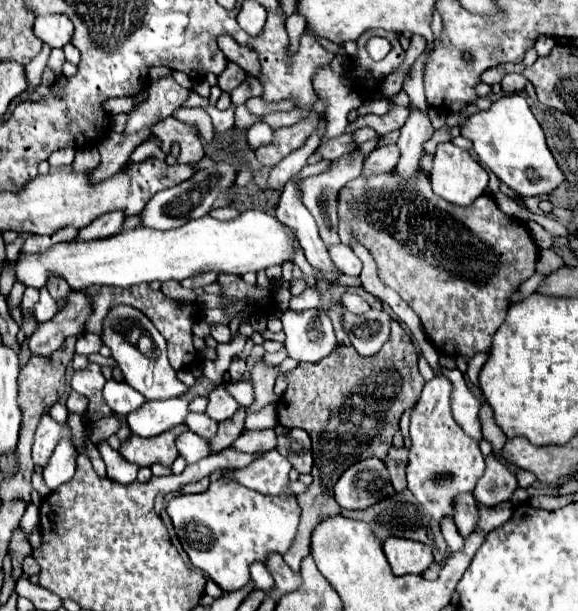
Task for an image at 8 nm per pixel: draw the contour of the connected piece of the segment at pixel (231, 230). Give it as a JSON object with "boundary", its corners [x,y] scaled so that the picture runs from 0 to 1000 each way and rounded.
{"boundary":[[[424,344],[417,347],[410,357],[382,363],[372,360],[365,354],[351,354],[341,360],[330,360],[327,367],[306,373],[306,376],[289,376],[289,380],[275,380],[275,376],[261,376],[261,373],[234,373],[223,380],[206,380],[192,390],[178,390],[178,393],[157,393],[157,396],[112,396],[112,399],[95,399],[88,409],[74,412],[74,416],[36,416],[33,429],[29,429],[29,458],[36,458],[43,468],[57,468],[57,471],[71,471],[81,462],[81,448],[102,448],[109,452],[123,475],[140,475],[161,465],[185,465],[185,468],[209,468],[209,471],[223,471],[244,462],[289,462],[289,458],[320,458],[327,452],[341,452],[351,445],[389,445],[389,448],[427,448],[427,445],[452,445],[462,442],[469,435],[486,435],[493,429],[507,429],[507,416],[517,406],[517,390],[510,383],[510,376],[497,373],[493,367],[486,367],[483,360],[476,360],[469,350],[462,350],[458,344]]]}

